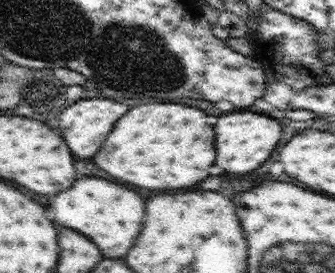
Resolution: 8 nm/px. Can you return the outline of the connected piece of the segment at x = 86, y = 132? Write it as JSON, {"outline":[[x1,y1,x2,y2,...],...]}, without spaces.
{"outline":[[81,99,77,103,73,103,71,107,67,107,63,113,61,113,61,137,67,141,69,149,73,155,81,157,81,159,87,159,87,157,93,157,99,147,103,145,103,141,107,139,109,131,113,129,115,121,119,117,123,117,127,113,127,105,123,103,115,103,111,99]]}

